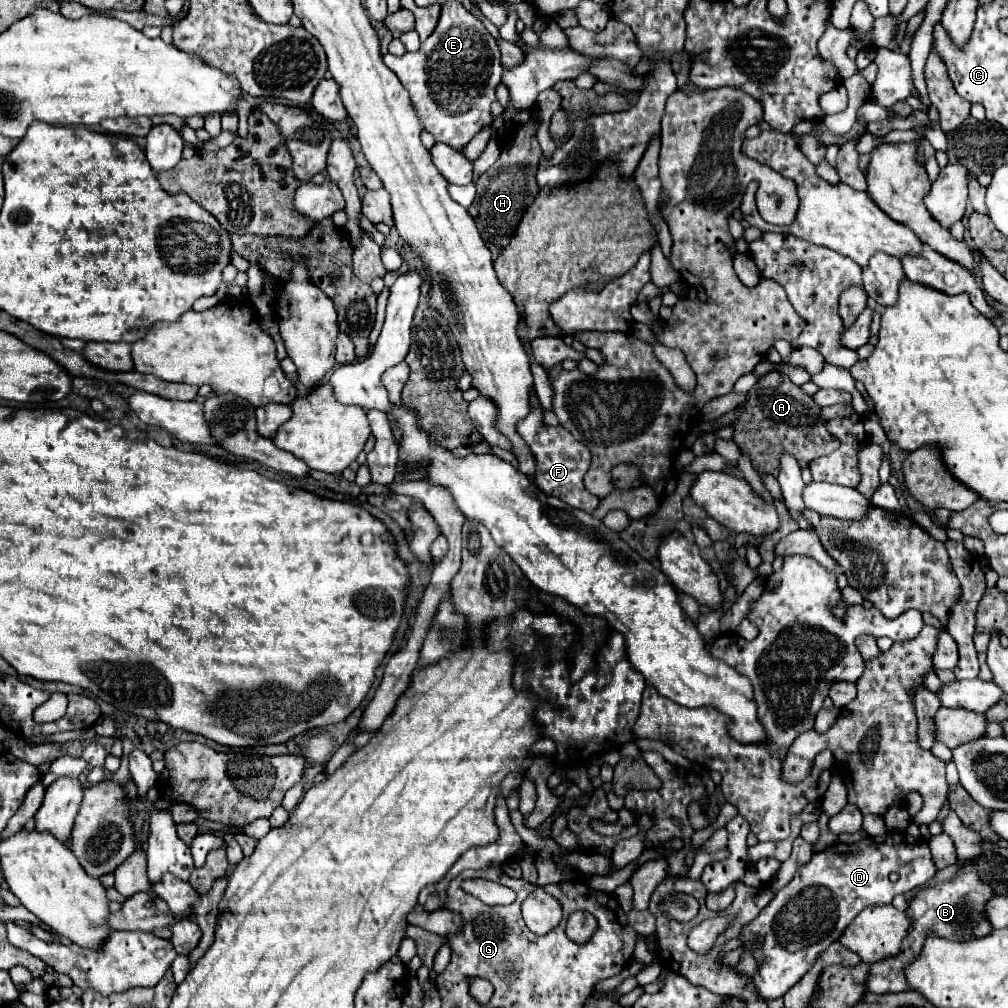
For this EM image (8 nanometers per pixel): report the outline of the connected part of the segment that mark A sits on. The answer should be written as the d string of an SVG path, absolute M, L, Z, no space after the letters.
M770 371L748 391L744 411L734 423L734 441L760 475L778 477L778 457L782 453L792 453L804 469L814 459L838 449L838 439L826 431L826 419L820 417L820 411L822 407L814 403L812 395L804 393L786 375Z

